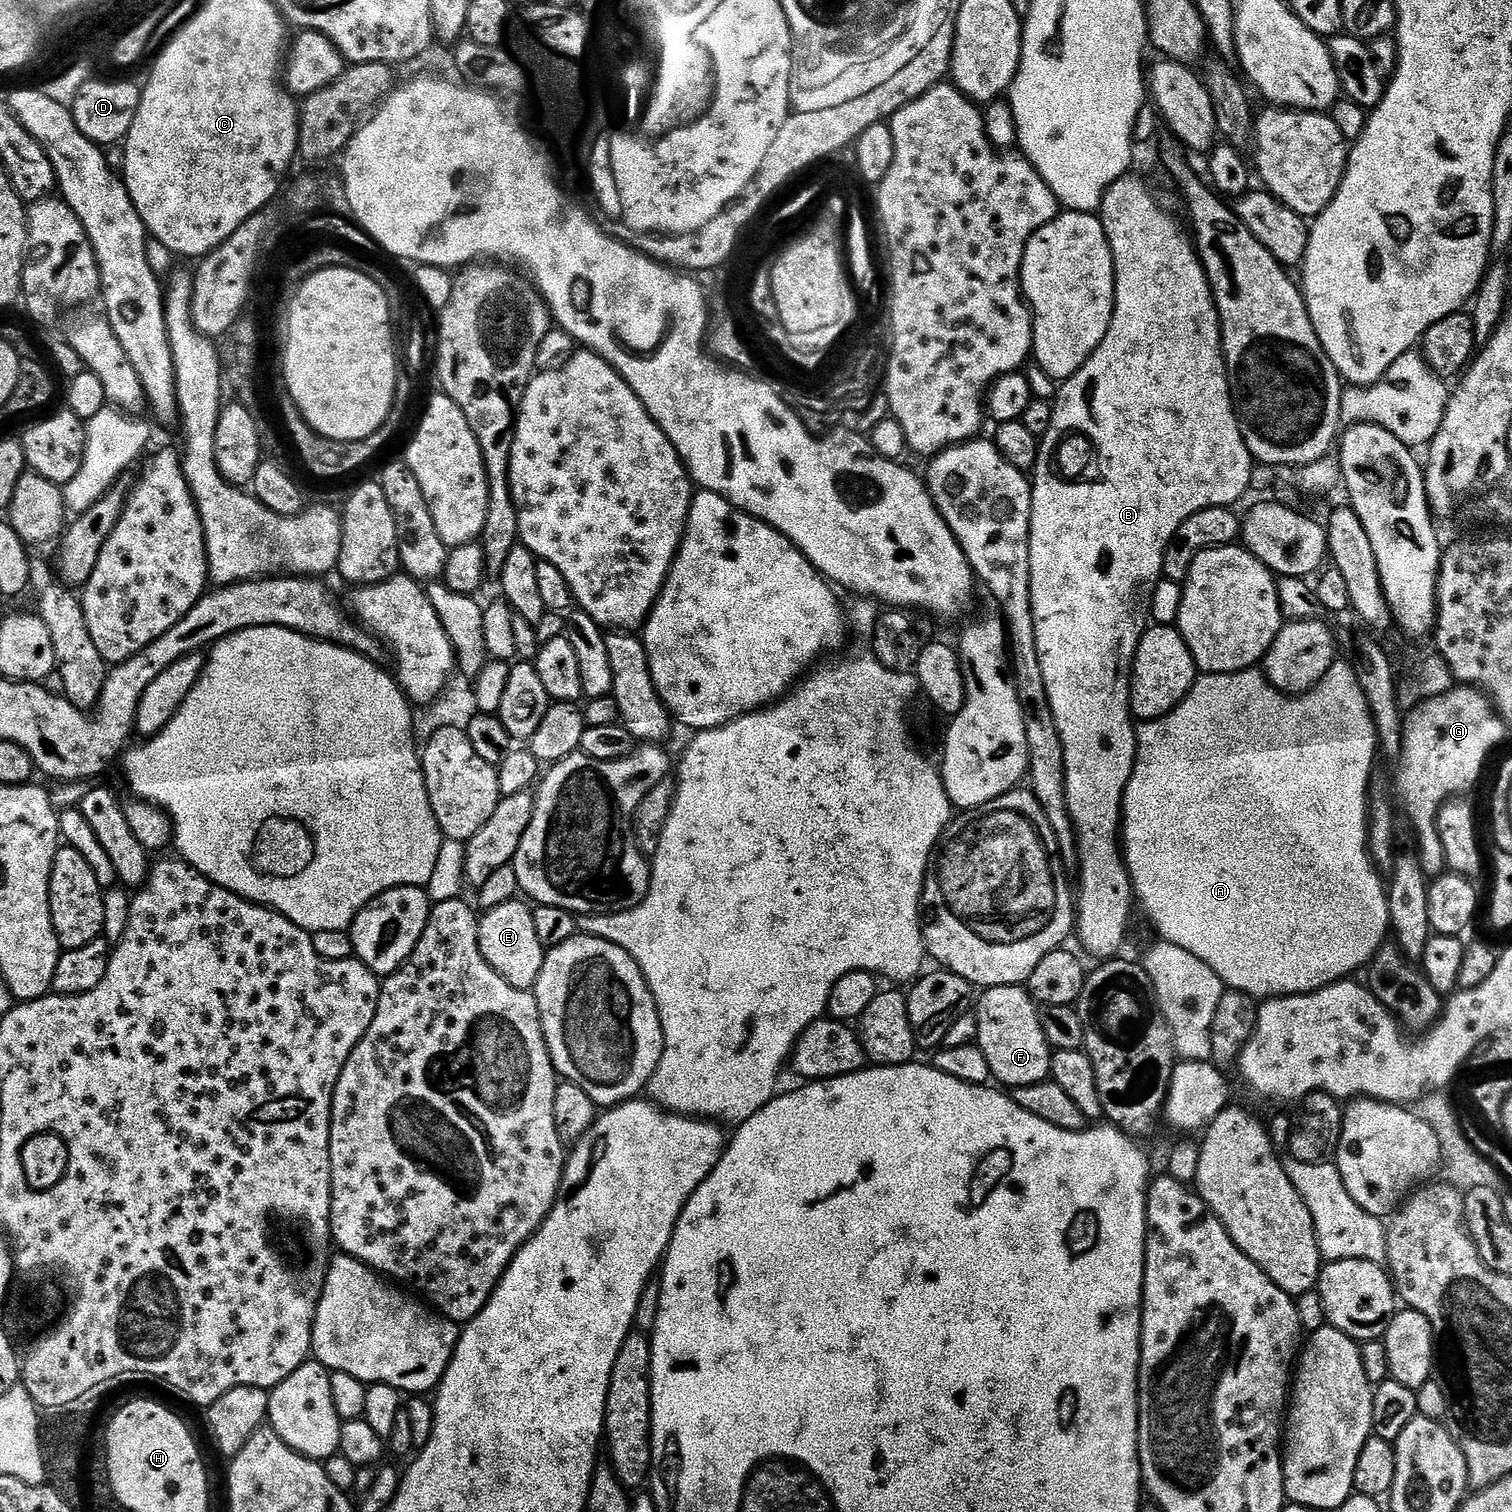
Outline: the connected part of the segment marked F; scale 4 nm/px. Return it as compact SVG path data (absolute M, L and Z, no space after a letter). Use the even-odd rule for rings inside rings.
M1011 984L1001 988L985 988L974 1004L976 1017L975 1043L990 1062L992 1080L1008 1084L1009 1089L1041 1084L1049 1079L1053 1049L1042 1034L1038 1005L1023 987Z

